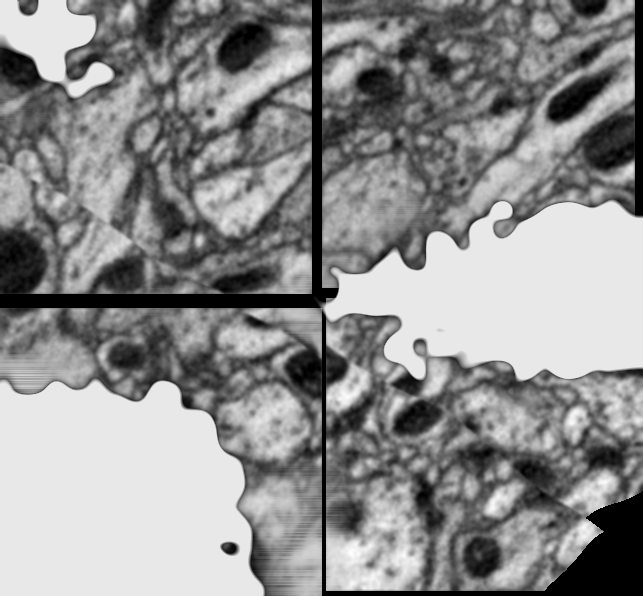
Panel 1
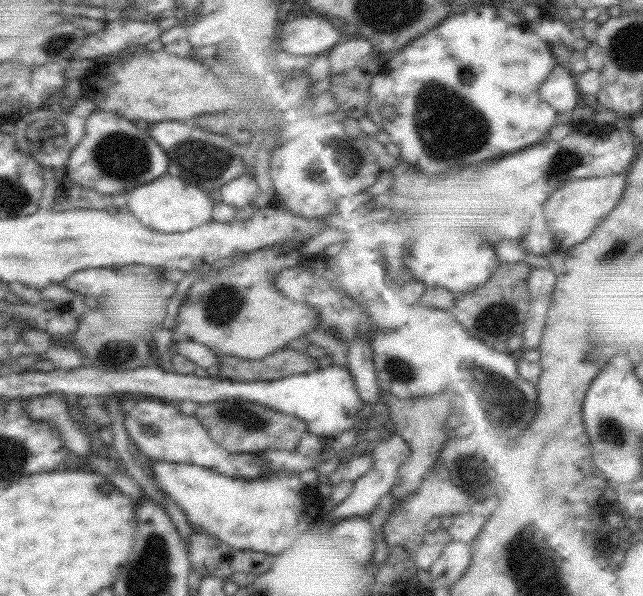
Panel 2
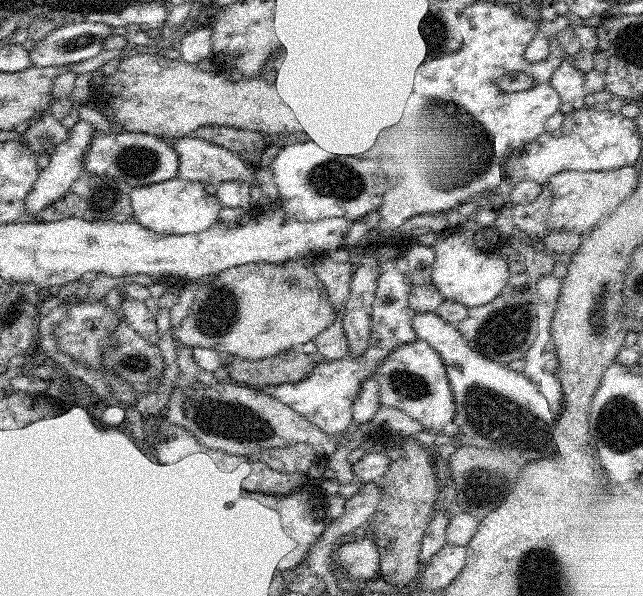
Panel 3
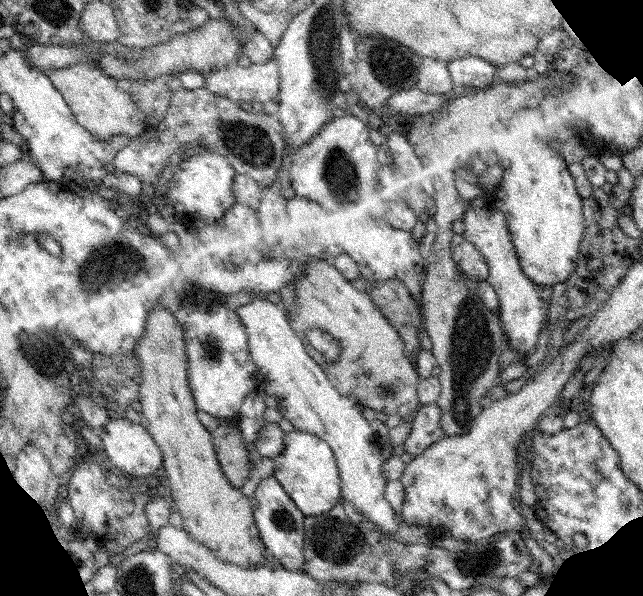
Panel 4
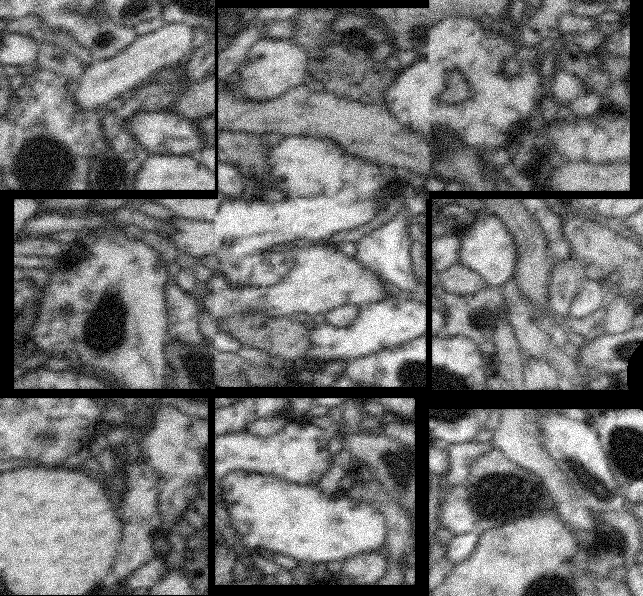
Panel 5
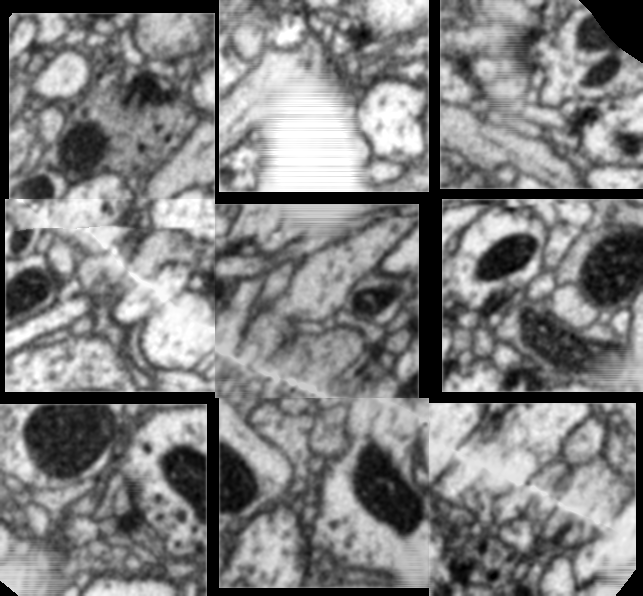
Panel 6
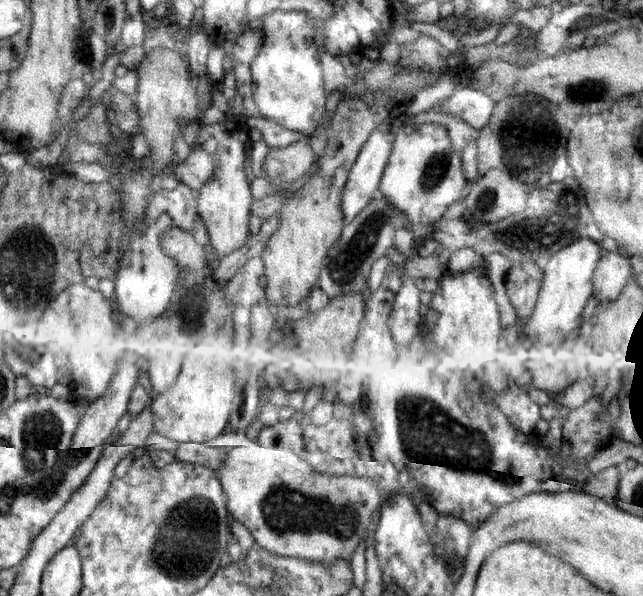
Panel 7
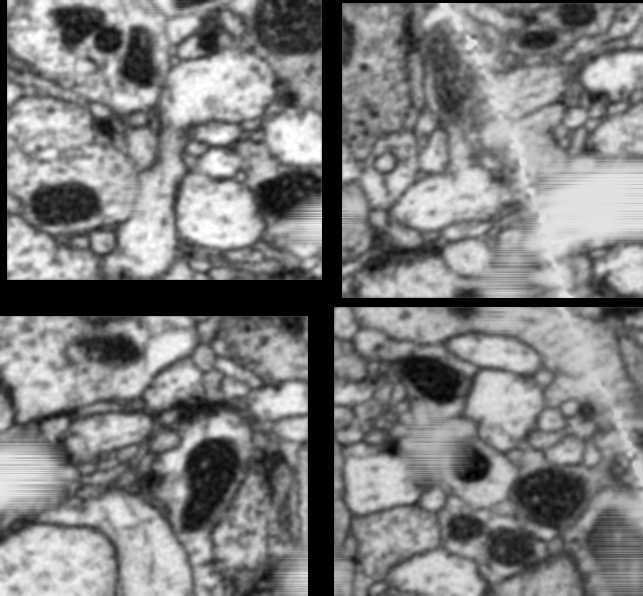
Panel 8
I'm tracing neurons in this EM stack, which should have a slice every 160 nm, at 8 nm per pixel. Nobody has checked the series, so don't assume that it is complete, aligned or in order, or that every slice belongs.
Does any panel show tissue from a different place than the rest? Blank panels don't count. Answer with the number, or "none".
none

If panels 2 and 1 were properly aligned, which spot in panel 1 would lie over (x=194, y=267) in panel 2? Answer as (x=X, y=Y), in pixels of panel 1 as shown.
(x=424, y=218)

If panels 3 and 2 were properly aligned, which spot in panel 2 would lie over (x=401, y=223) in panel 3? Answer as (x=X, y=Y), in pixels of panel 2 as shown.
(x=392, y=202)

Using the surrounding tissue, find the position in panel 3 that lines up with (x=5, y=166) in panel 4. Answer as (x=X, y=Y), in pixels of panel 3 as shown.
(x=588, y=81)

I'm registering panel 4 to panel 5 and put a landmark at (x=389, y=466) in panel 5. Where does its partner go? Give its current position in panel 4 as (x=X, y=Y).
(x=432, y=144)

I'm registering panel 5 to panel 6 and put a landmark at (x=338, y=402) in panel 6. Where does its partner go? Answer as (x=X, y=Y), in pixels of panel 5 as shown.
(x=227, y=352)

